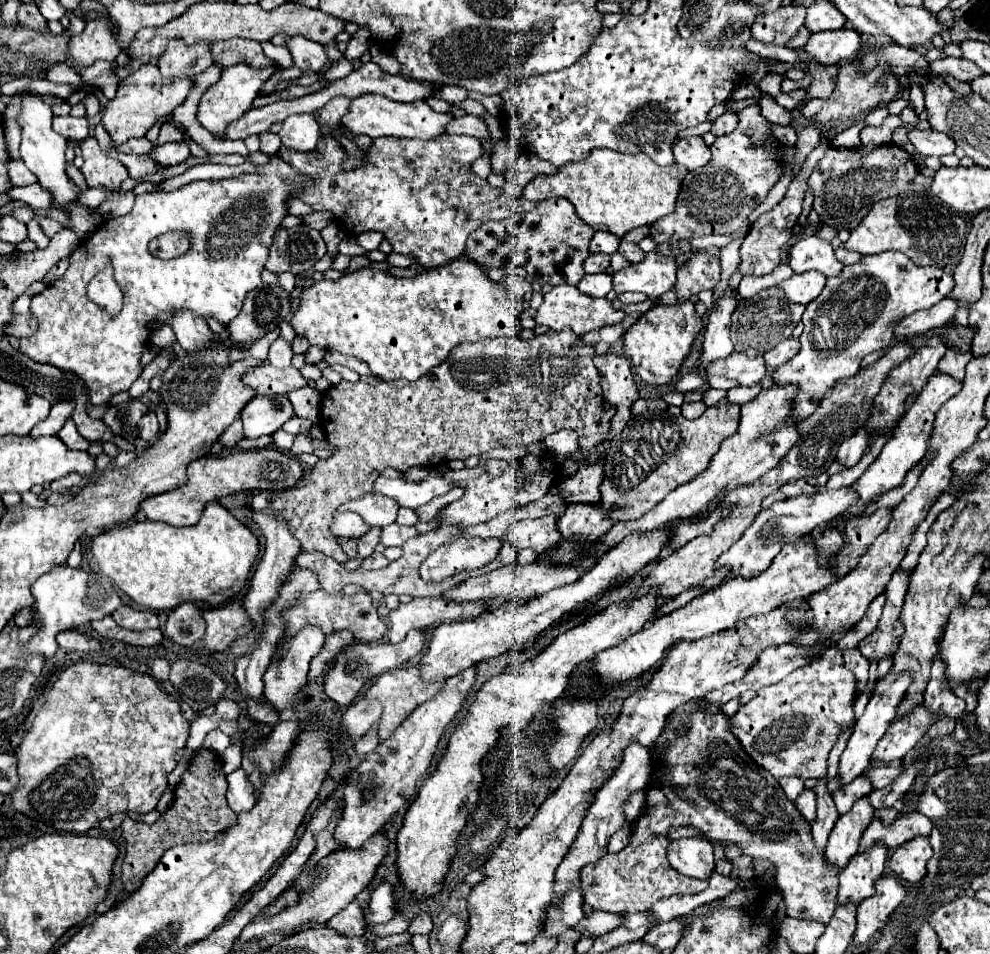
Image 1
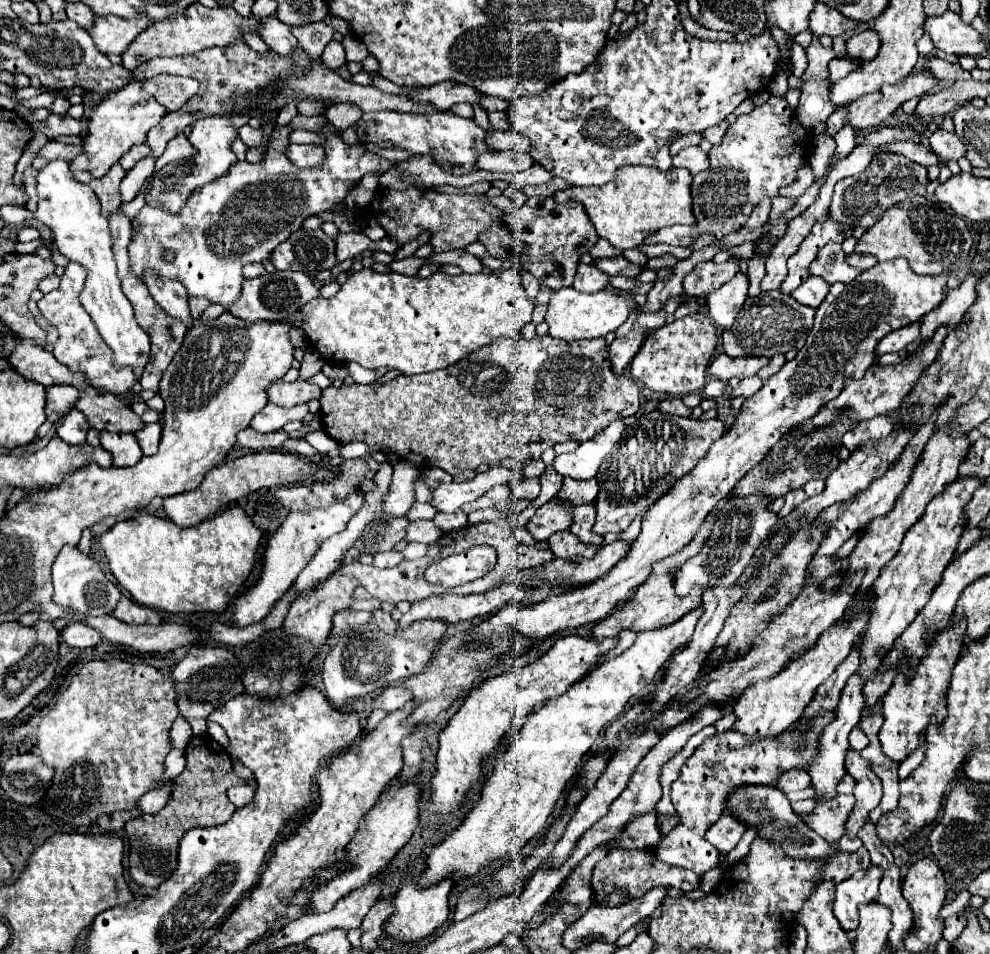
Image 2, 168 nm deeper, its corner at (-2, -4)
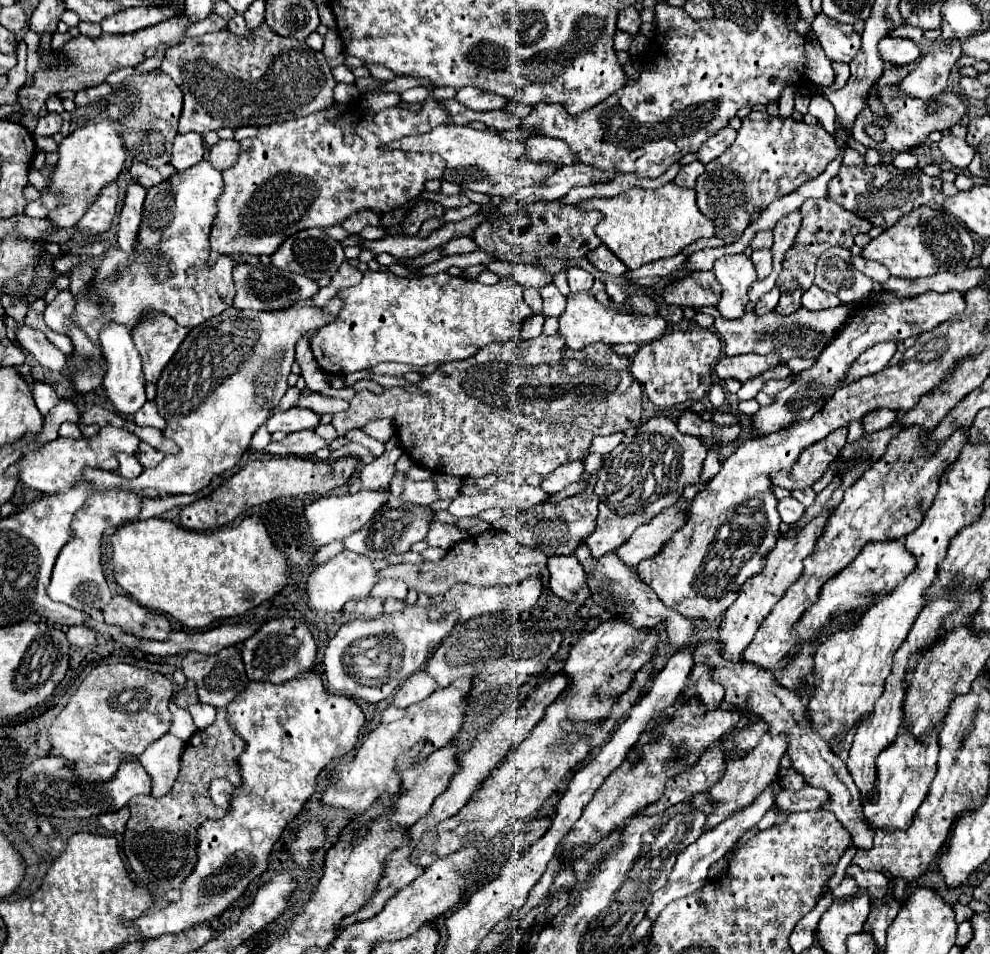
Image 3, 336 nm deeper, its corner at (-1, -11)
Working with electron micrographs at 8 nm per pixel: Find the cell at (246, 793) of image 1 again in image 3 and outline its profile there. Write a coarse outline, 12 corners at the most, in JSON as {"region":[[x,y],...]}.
{"region":[[220,777],[210,783],[208,793],[218,807],[228,809],[234,785]]}

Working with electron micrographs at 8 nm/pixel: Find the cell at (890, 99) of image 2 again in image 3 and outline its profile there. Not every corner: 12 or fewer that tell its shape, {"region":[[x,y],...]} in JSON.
{"region":[[954,39],[948,49],[922,57],[900,89],[932,99],[948,87],[950,67],[962,57]]}

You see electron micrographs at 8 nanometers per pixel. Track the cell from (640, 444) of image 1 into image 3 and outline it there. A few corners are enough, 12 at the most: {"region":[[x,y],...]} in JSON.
{"region":[[648,419],[594,487],[600,559],[698,483],[704,445]]}

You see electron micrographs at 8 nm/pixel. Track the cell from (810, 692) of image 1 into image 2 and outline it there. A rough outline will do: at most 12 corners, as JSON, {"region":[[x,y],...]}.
{"region":[[835,710],[777,738],[713,734],[671,784],[679,824],[659,860],[703,876],[729,790],[805,770]]}

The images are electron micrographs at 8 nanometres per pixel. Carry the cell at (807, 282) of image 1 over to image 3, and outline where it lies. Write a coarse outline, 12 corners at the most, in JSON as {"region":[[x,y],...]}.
{"region":[[812,285],[802,295],[802,307],[822,311],[840,299]]}

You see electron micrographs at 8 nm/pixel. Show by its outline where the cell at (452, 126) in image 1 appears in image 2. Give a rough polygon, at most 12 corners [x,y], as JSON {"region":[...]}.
{"region":[[489,130],[491,150],[529,150],[527,138],[513,130]]}

